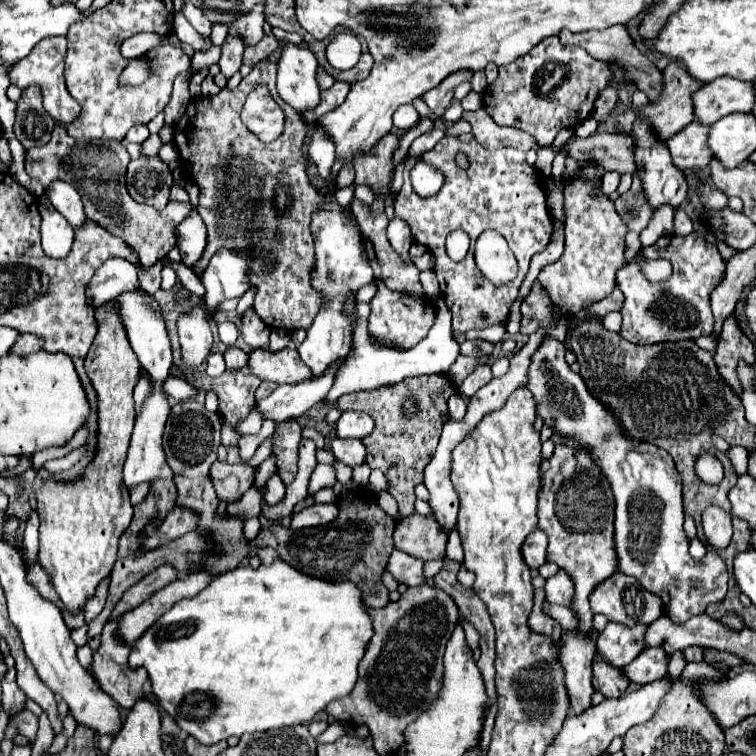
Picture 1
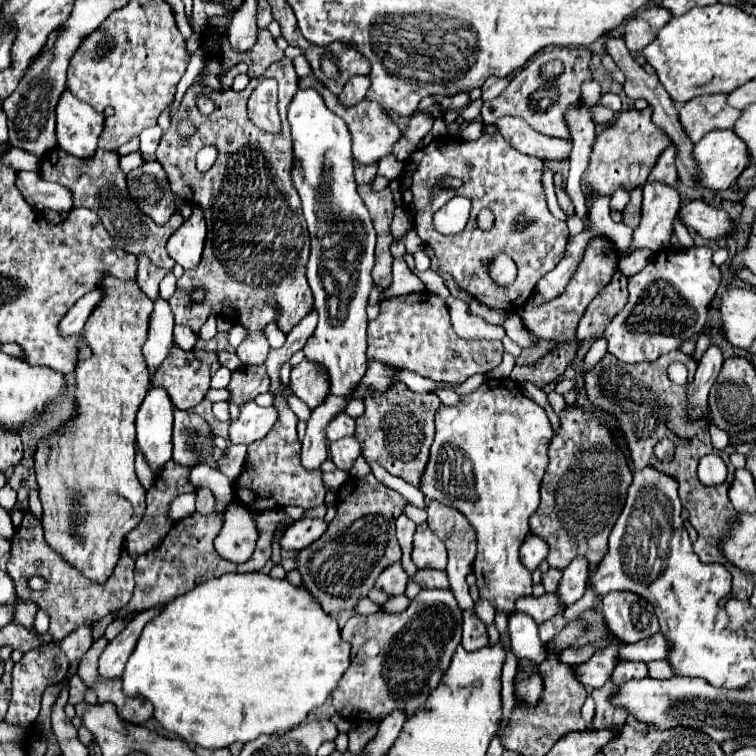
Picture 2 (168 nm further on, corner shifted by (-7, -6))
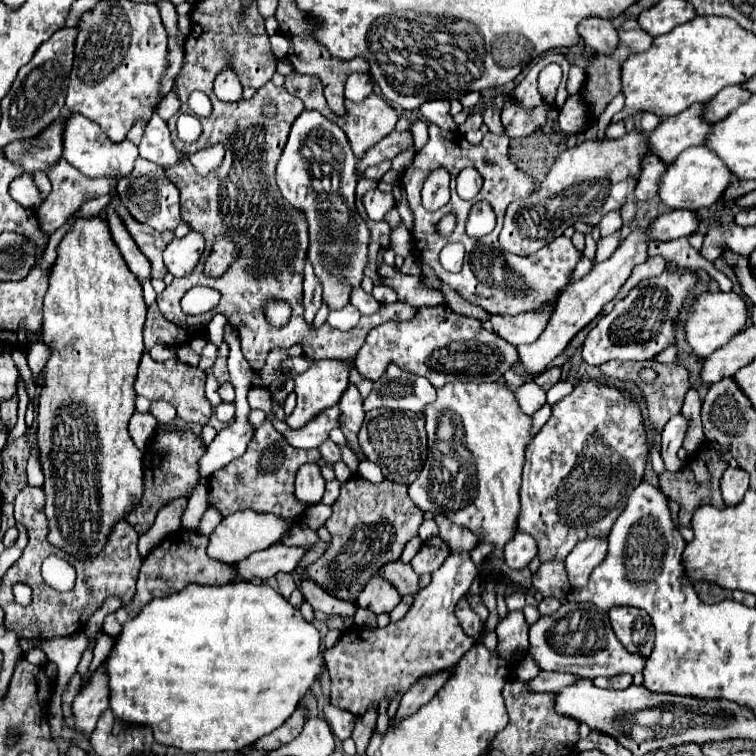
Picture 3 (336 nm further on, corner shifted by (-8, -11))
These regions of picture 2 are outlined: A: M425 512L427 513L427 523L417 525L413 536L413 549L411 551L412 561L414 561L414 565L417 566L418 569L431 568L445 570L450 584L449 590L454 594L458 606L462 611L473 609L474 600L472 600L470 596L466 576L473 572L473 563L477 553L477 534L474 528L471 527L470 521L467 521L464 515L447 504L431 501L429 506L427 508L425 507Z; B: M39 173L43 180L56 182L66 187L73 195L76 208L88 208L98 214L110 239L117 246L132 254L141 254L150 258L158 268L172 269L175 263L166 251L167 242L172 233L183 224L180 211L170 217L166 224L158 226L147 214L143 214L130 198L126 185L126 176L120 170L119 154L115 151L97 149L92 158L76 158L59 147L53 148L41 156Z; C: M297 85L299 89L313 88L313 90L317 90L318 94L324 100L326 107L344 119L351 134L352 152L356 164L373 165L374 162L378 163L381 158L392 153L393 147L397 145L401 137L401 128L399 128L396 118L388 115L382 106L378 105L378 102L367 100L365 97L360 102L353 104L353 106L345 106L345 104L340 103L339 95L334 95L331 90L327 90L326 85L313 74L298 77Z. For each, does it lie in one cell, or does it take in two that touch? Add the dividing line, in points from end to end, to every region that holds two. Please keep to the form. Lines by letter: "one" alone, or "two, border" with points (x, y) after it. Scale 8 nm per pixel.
A: two, border (427, 522), (429, 529), (446, 548), (445, 569)
B: one
C: one

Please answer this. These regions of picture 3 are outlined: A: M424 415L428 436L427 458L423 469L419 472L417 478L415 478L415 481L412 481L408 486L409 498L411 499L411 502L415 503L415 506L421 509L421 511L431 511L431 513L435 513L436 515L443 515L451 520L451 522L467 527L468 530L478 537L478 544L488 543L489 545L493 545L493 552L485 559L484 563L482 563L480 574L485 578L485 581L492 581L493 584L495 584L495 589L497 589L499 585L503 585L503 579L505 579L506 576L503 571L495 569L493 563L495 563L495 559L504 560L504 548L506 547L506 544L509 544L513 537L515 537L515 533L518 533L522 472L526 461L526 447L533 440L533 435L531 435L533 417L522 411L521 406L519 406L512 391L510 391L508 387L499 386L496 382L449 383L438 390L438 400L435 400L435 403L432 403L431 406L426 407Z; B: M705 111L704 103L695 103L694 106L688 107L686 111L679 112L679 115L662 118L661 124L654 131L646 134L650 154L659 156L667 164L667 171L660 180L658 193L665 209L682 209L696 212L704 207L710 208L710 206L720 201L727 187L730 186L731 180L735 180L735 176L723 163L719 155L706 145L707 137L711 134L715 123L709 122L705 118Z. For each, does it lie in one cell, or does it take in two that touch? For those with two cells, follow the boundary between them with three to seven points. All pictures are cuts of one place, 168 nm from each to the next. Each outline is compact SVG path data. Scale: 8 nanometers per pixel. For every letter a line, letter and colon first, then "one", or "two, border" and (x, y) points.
A: one
B: two, border (705, 144), (689, 146), (667, 165)

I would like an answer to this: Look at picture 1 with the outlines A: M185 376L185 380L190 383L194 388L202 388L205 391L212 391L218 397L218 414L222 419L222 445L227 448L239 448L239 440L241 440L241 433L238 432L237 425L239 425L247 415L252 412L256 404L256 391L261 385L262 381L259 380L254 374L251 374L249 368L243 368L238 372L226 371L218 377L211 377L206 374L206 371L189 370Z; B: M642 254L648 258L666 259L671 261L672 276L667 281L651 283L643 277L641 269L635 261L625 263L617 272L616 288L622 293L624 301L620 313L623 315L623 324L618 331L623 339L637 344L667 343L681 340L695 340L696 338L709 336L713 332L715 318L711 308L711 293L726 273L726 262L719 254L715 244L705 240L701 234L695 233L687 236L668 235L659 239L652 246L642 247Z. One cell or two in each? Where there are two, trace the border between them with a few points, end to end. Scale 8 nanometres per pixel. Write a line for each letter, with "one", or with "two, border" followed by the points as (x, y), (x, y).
A: one
B: one

